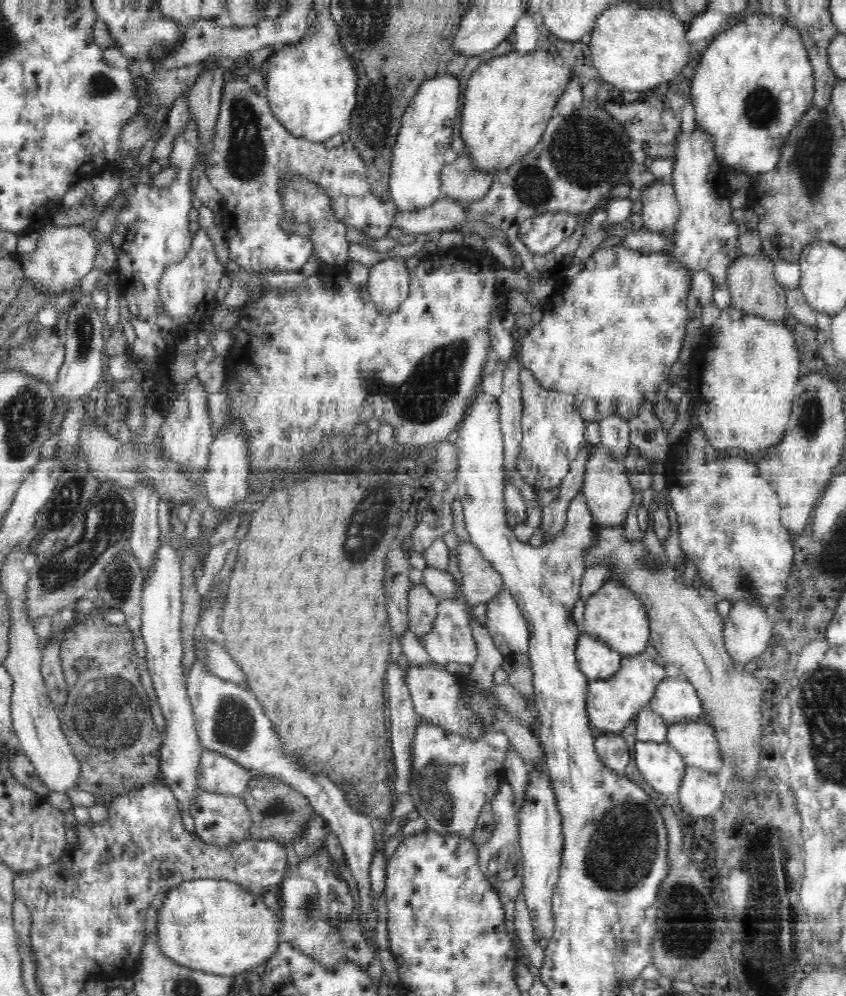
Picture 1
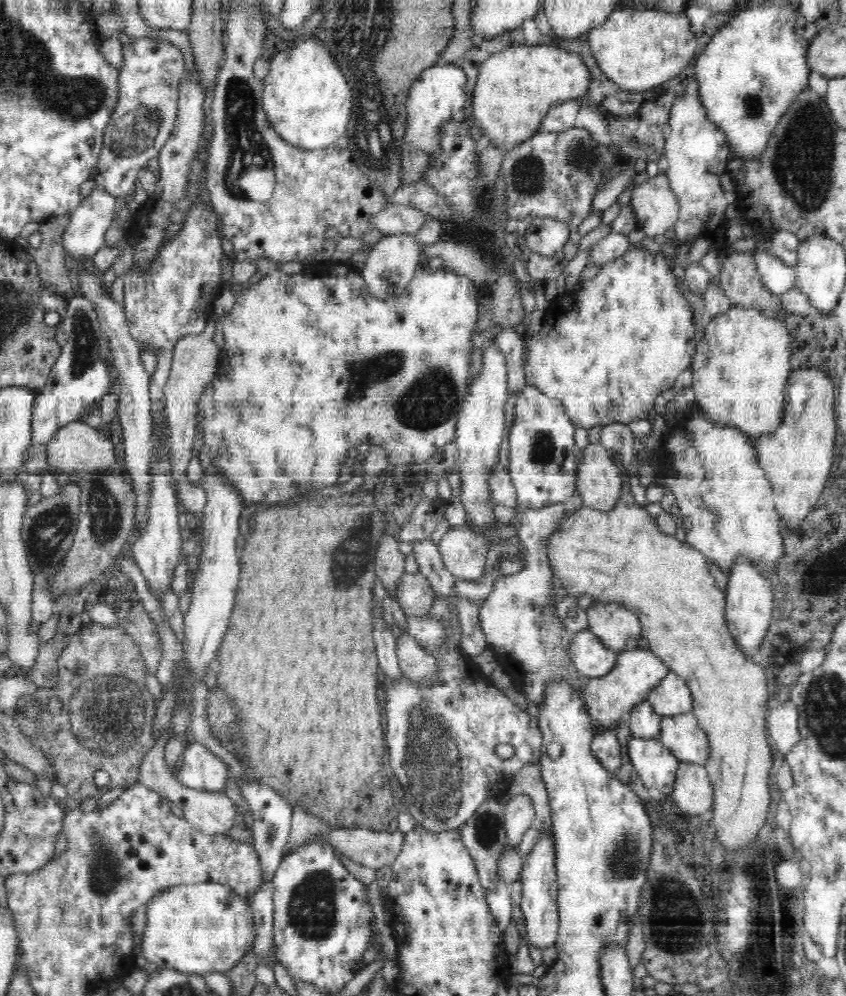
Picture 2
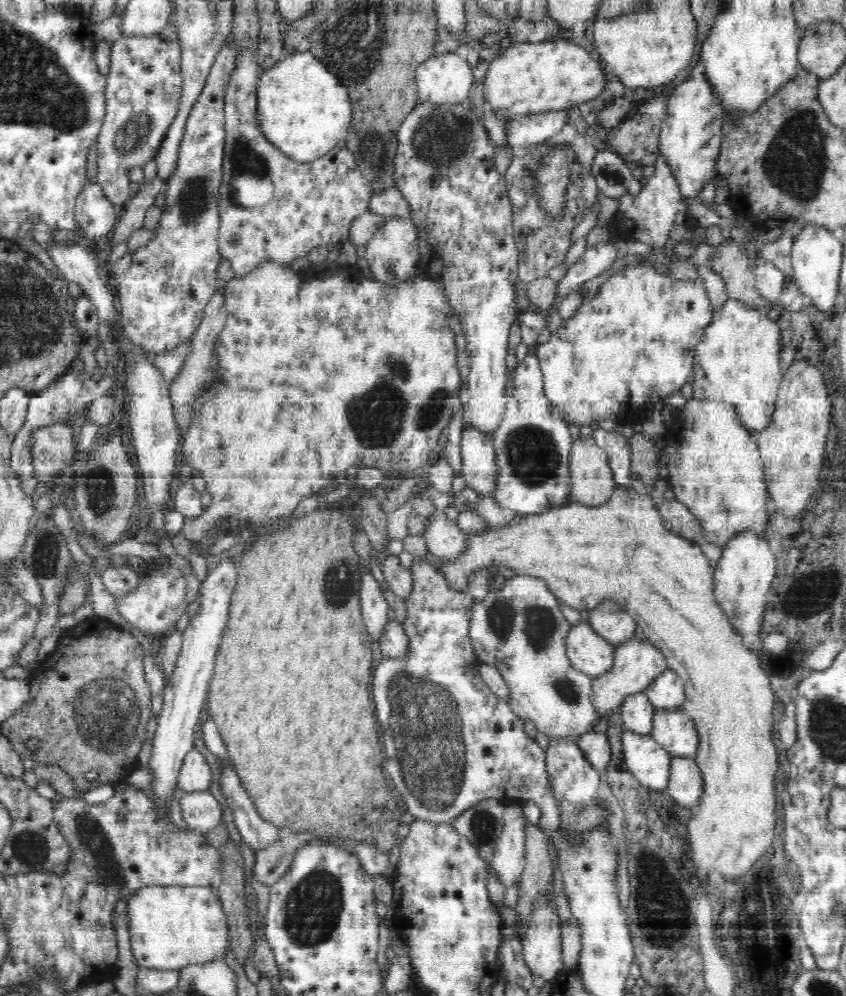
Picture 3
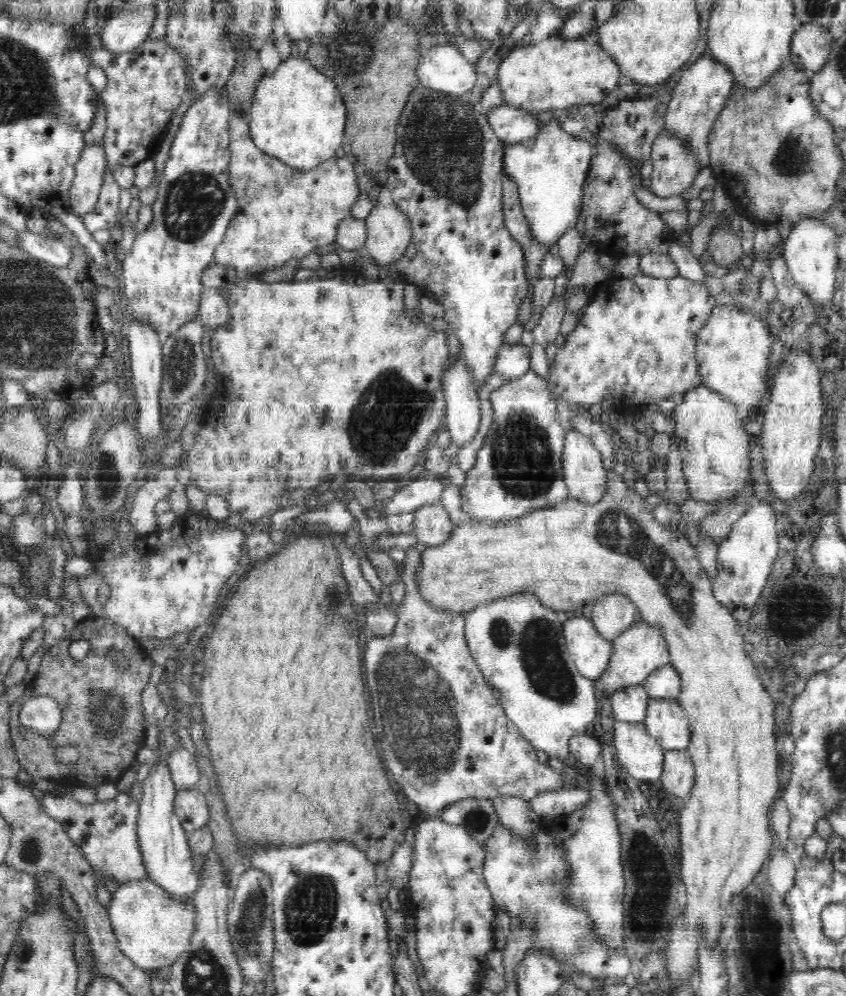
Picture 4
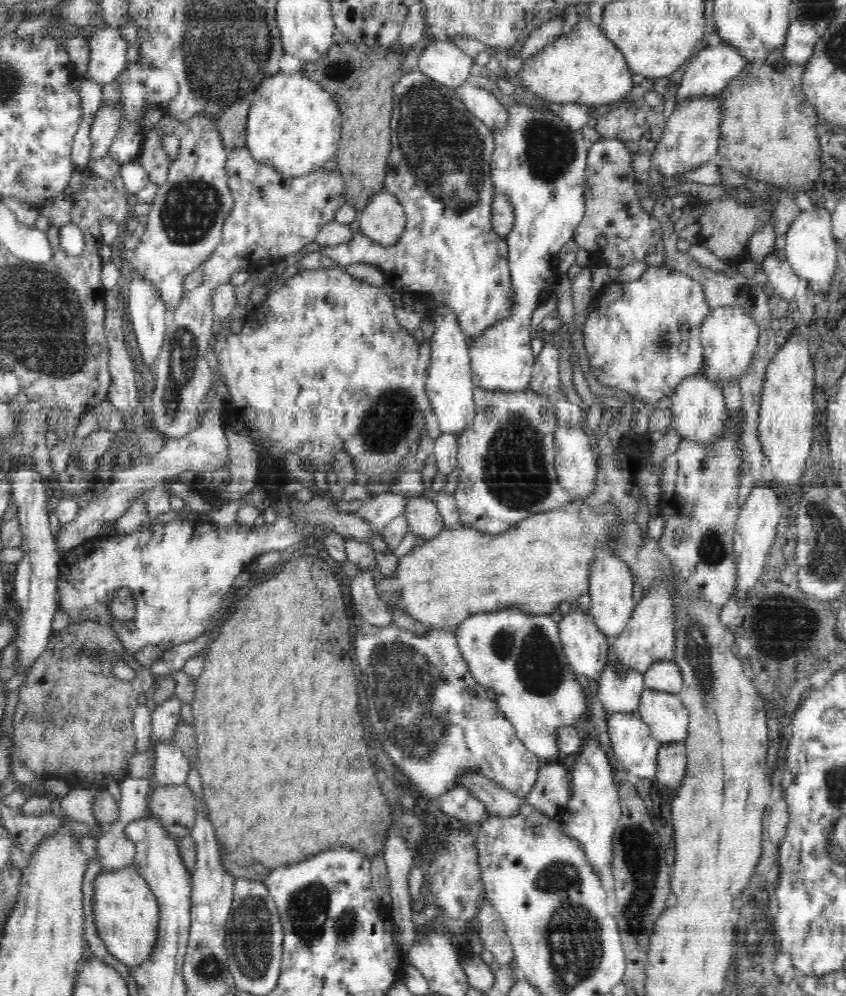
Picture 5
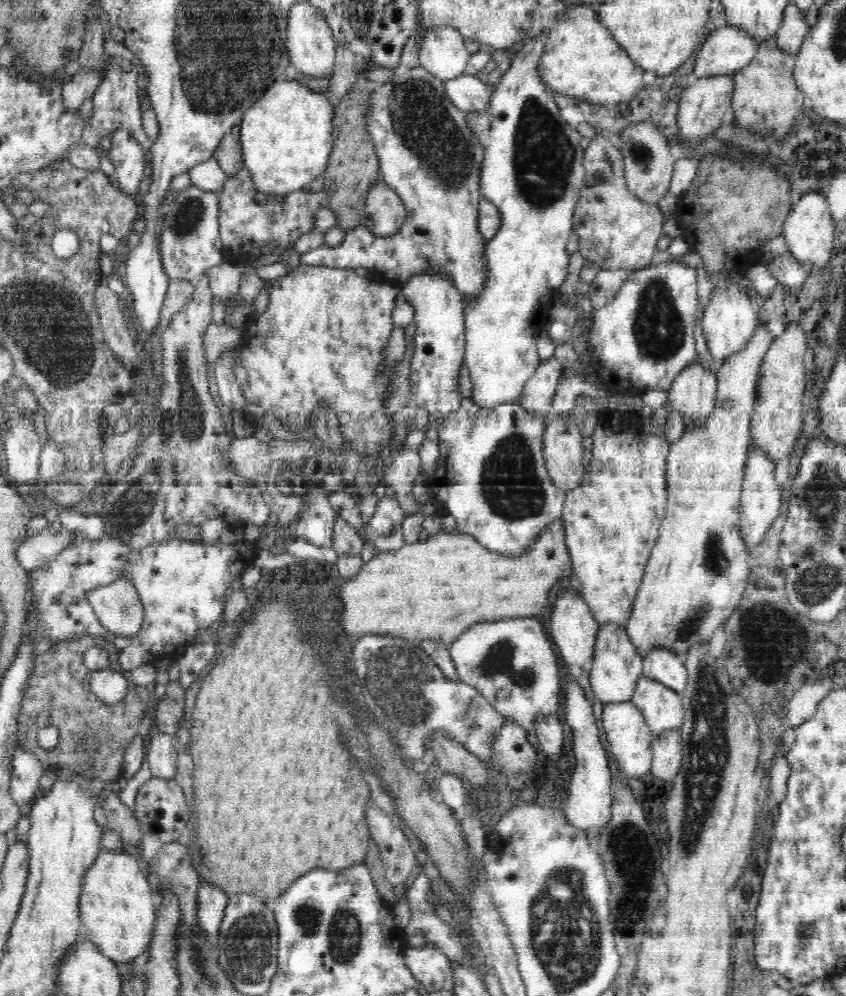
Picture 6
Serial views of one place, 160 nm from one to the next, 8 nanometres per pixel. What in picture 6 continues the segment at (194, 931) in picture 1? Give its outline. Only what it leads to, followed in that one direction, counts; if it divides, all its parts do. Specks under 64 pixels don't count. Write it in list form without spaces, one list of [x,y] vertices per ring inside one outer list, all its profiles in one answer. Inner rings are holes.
[[[107,847],[94,859],[85,874],[80,896],[81,941],[93,942],[117,964],[126,964],[148,951],[157,922],[157,899],[140,859]]]

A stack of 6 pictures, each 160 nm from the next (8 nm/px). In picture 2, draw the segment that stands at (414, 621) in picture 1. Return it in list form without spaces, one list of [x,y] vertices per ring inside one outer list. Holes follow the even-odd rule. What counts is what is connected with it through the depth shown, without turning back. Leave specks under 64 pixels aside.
[[[406,573],[397,584],[398,604],[406,615],[412,618],[425,618],[432,610],[436,593],[429,585],[428,579],[418,573]]]

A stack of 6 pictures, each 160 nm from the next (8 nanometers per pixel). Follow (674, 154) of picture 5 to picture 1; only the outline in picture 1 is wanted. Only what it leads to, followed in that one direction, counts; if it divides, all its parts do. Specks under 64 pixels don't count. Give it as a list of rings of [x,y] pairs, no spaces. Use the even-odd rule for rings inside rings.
[[[669,179],[657,180],[644,187],[641,201],[643,207],[640,216],[643,217],[643,225],[650,231],[662,232],[675,226],[681,210]]]

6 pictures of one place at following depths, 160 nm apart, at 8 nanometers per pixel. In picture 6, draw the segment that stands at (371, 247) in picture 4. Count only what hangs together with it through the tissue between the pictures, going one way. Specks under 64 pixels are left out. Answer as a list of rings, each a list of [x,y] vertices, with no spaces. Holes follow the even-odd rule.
[[[384,182],[370,188],[365,200],[362,224],[379,237],[392,237],[406,218],[402,199]]]

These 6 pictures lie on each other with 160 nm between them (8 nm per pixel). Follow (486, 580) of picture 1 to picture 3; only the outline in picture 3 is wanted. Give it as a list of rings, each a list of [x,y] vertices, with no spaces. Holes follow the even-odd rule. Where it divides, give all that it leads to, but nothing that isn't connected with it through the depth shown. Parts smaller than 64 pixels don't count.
[[[444,511],[434,514],[423,537],[428,544],[430,554],[440,558],[441,562],[458,560],[468,546],[467,535],[455,522],[447,518]]]

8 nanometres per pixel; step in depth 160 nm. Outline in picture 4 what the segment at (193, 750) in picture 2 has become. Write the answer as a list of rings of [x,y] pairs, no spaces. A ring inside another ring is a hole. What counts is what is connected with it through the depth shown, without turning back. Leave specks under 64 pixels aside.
[[[180,747],[172,751],[167,758],[177,790],[194,788],[201,776],[201,768],[198,767],[194,754],[184,747]]]

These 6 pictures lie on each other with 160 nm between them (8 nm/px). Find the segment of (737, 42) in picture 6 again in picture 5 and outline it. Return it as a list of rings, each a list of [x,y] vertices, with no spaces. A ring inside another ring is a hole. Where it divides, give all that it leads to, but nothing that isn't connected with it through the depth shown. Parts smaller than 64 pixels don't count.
[[[724,43],[701,45],[683,68],[676,104],[700,95],[718,96],[746,65],[746,60]]]

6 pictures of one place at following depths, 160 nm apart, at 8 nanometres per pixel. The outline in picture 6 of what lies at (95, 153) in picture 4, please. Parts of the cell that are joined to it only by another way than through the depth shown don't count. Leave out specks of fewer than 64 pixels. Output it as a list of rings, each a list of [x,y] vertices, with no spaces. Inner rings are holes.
[[[114,61],[114,68],[110,70],[109,76],[101,82],[97,90],[92,96],[93,99],[93,117],[89,124],[85,124],[83,132],[83,142],[85,145],[94,148],[99,146],[104,136],[112,138],[116,129],[128,129],[133,138],[142,144],[143,151],[151,151],[152,142],[148,139],[144,129],[142,128],[141,110],[138,98],[138,84],[136,78],[129,76],[128,72],[124,72],[120,68],[120,61]]]

